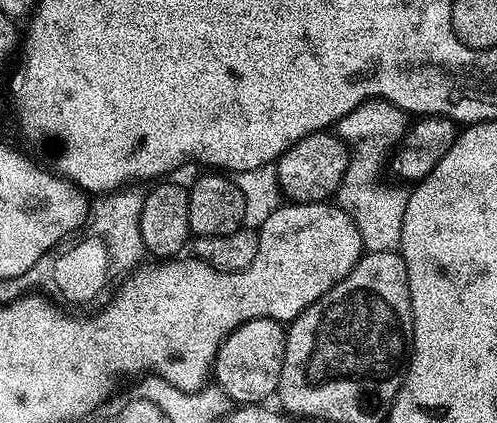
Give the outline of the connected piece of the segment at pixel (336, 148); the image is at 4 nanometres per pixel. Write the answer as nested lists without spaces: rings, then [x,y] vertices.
[[[334,131],[313,133],[300,139],[278,158],[278,185],[294,203],[326,203],[337,194],[350,167],[352,152],[349,145]]]

